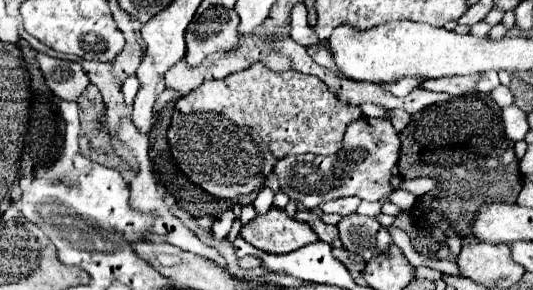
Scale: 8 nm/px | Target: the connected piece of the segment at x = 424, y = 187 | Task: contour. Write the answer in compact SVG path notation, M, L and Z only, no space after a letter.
M417 178L417 180L401 180L399 188L401 190L407 190L411 194L415 194L417 198L421 198L423 194L427 194L429 190L433 190L437 186L437 180L431 180L431 178Z

